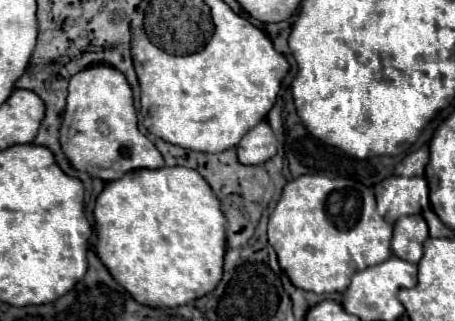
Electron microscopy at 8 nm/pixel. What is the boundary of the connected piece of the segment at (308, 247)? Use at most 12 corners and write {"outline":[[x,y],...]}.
{"outline":[[305,174],[268,243],[296,287],[344,293],[392,255],[372,189]]}

